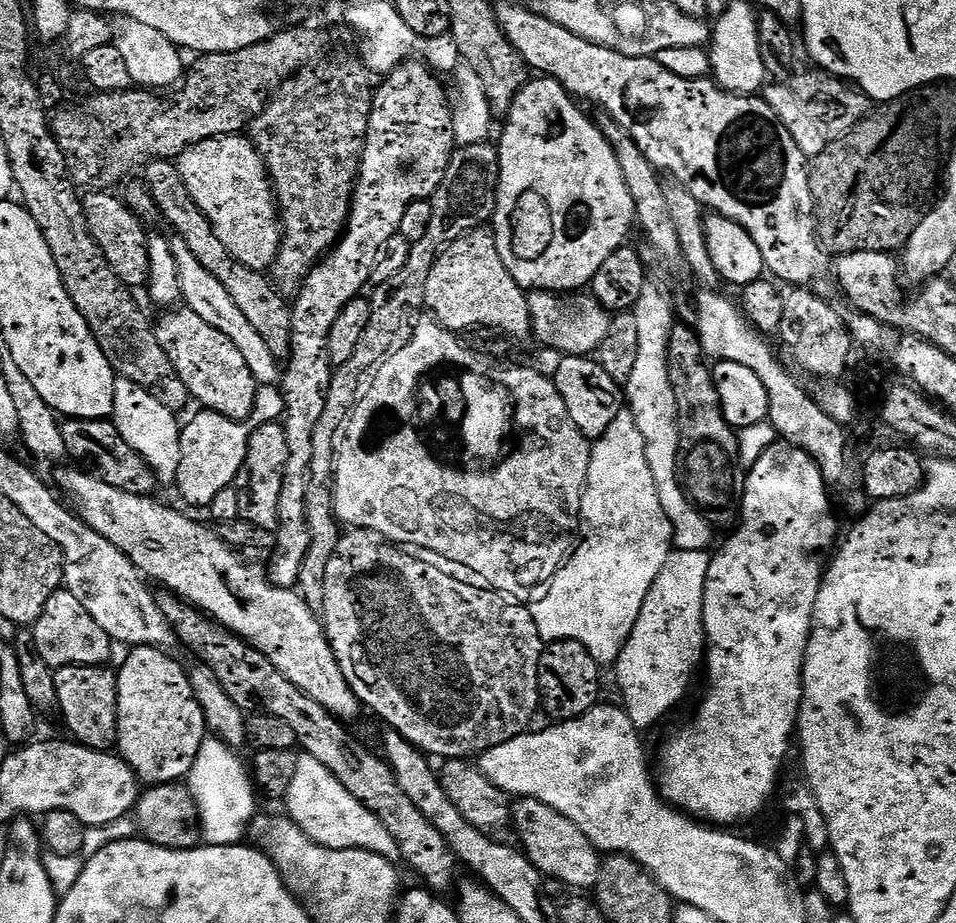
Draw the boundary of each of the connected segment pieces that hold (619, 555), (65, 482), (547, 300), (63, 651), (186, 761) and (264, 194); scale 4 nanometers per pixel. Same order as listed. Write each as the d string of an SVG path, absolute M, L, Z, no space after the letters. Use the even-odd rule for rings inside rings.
M621 410L618 418L610 422L610 430L606 430L606 434L602 434L592 444L590 470L580 515L586 521L588 537L575 545L564 565L554 574L539 599L531 605L532 617L534 626L538 626L538 634L545 642L582 642L582 646L590 650L600 665L612 666L622 654L624 644L638 622L638 614L652 583L658 578L667 556L674 549L672 523L666 510L662 510L662 498L658 498L658 486L654 486L654 474L650 474L650 462L646 462L644 439L631 412L627 410Z
M64 468L57 474L56 480L60 483L61 490L72 496L71 503L76 515L85 520L95 532L102 534L102 538L106 538L110 546L118 546L118 550L122 550L122 554L130 558L130 562L140 571L141 576L149 581L157 580L161 589L180 597L193 608L199 608L205 616L258 649L287 680L294 682L294 686L302 690L302 694L314 698L318 706L325 708L337 720L349 722L348 720L359 718L360 712L362 713L360 699L356 697L338 666L321 617L310 610L308 603L300 597L299 591L274 586L268 579L267 571L259 563L249 562L237 555L225 544L219 531L211 532L206 525L183 516L178 509L167 508L166 505L152 500L151 495L130 494L126 490L110 486L100 479L99 475L89 472Z
M532 292L528 296L528 309L532 319L532 336L564 356L591 357L595 354L602 346L613 319L591 294Z
M67 590L55 592L46 602L46 610L37 618L36 623L30 628L33 632L34 642L37 643L37 652L43 661L48 663L53 670L69 668L70 666L94 666L95 668L107 665L112 656L114 642L90 618L90 613L84 609L82 602L74 598Z
M132 648L124 665L116 672L118 698L118 730L116 742L119 755L136 771L145 785L170 784L187 777L198 758L198 750L206 739L208 724L192 689L192 677L165 651L156 648Z
M237 134L198 142L178 157L178 167L186 190L190 190L194 202L206 214L210 226L214 226L218 242L242 266L267 273L280 251L282 229L272 181L251 139Z

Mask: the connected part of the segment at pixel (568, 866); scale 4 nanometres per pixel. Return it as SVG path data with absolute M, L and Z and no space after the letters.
M520 798L512 806L512 823L515 835L520 835L518 844L524 855L549 881L557 880L565 884L568 890L595 889L600 877L602 856L590 838L586 838L586 834L574 826L574 822L562 818L558 810L534 798Z

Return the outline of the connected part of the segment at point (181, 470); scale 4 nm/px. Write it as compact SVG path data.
M275 384L257 387L254 410L249 414L247 422L231 420L217 412L200 410L200 413L180 430L182 458L178 462L175 491L180 491L180 496L186 503L207 509L214 502L214 498L222 494L224 488L235 485L236 475L242 470L253 428L277 423L283 414L284 393Z

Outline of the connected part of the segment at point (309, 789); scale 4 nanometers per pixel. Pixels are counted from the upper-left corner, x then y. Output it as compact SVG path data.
M307 754L300 756L294 782L290 782L287 804L287 815L315 844L338 850L370 850L387 860L400 860L400 851L394 838L390 838L390 830L386 830L376 815L366 810L366 806L362 806L362 802L358 802L358 798L354 798L354 794L350 794L350 790L346 790L346 786L342 786L342 782L338 782L338 778L318 762L318 758L310 758Z

